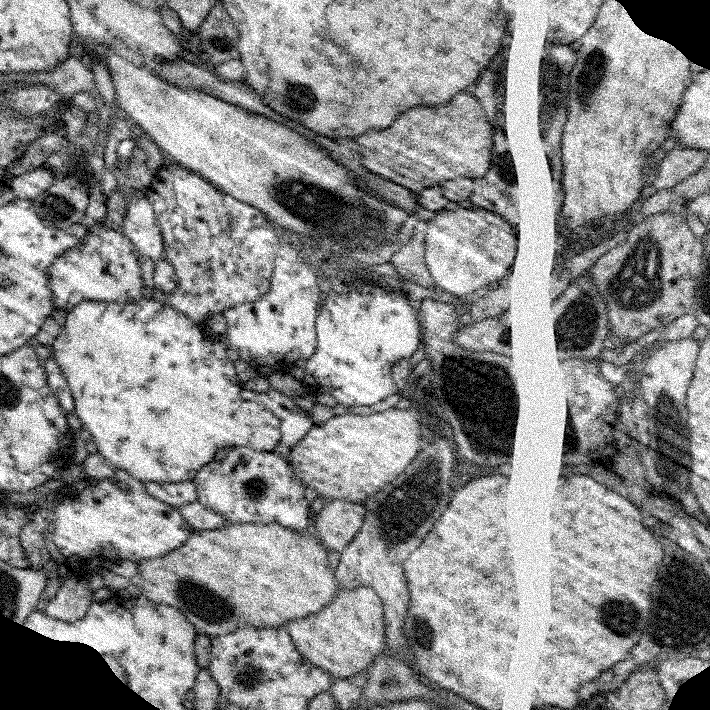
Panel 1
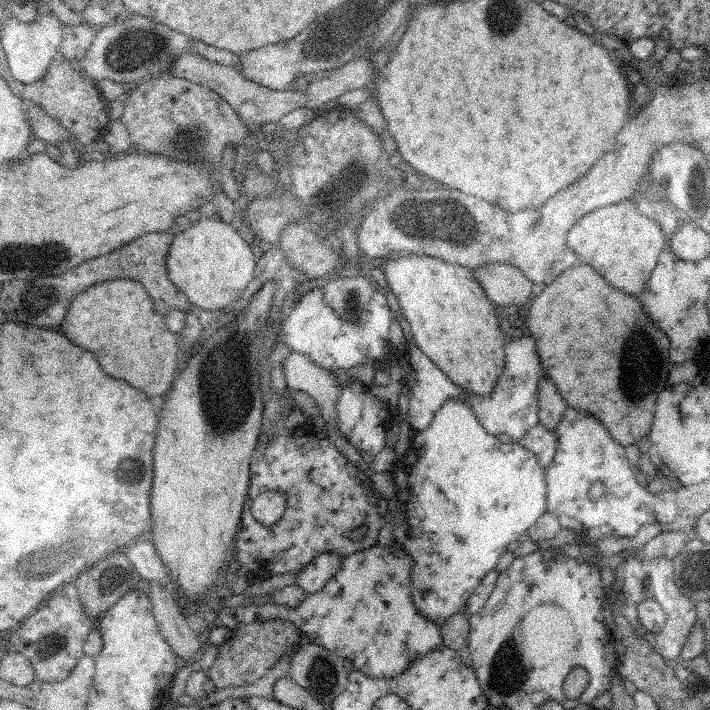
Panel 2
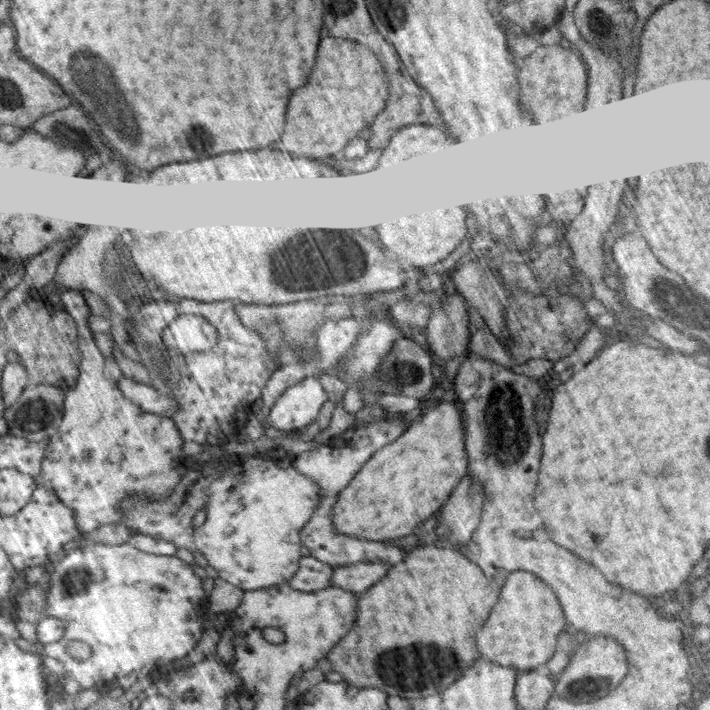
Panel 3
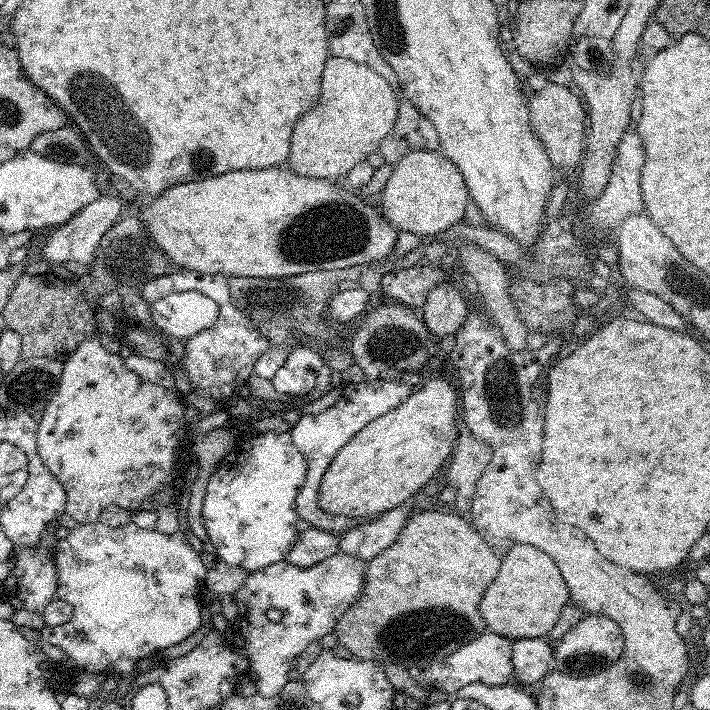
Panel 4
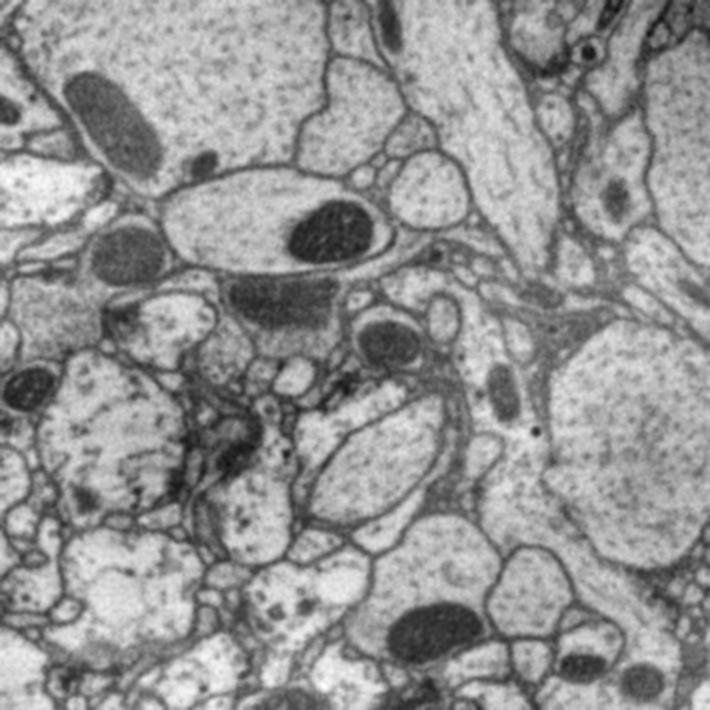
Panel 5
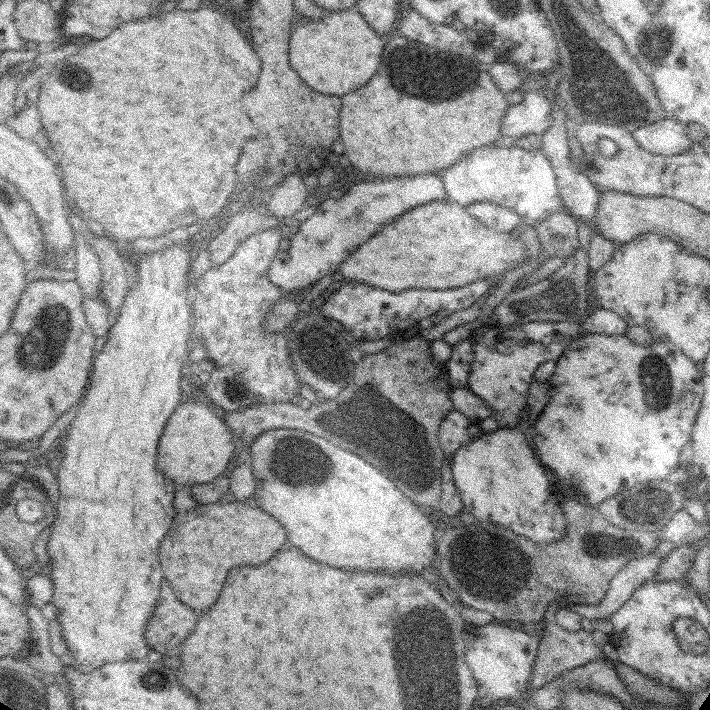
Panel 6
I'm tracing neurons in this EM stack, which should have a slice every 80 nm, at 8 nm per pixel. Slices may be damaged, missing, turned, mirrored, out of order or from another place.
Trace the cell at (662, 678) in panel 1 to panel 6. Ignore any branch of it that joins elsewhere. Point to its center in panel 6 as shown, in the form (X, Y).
(35, 20)

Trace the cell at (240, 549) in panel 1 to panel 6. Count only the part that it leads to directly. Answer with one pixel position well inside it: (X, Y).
(423, 110)

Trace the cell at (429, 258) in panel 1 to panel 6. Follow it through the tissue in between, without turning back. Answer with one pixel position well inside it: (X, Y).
(195, 445)

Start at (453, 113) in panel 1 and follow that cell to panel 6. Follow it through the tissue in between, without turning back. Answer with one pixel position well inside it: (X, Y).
(195, 554)

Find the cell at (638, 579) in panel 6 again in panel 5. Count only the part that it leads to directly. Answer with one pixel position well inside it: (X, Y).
(4, 347)

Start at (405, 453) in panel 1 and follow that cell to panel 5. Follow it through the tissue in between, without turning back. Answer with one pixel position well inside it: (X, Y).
(377, 466)

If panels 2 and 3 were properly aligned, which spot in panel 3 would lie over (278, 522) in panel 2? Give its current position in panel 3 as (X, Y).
(178, 339)

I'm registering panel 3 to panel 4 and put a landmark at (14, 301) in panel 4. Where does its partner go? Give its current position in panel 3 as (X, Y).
(16, 327)

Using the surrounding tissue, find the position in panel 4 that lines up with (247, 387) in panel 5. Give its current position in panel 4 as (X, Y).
(247, 387)

